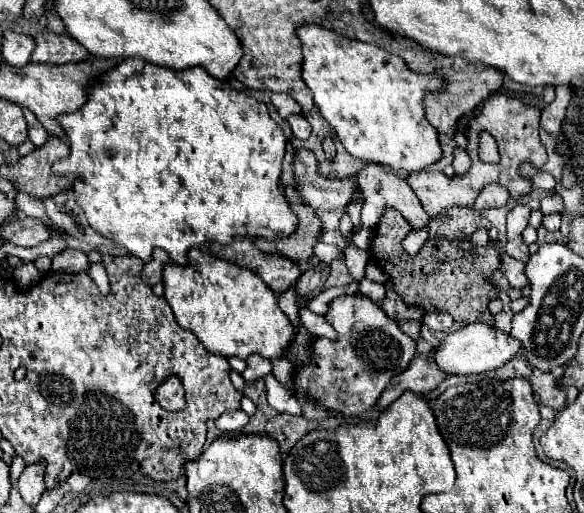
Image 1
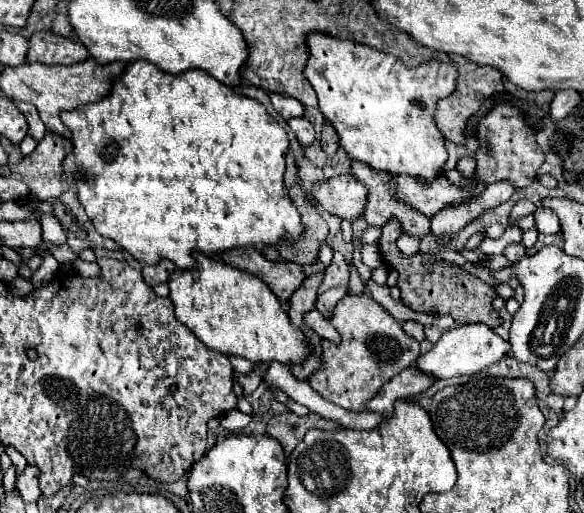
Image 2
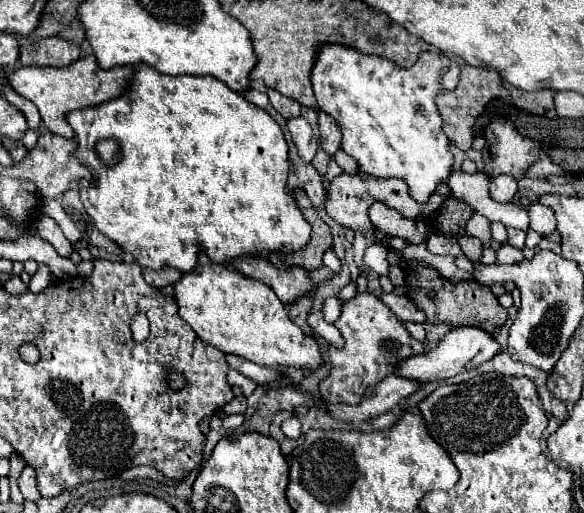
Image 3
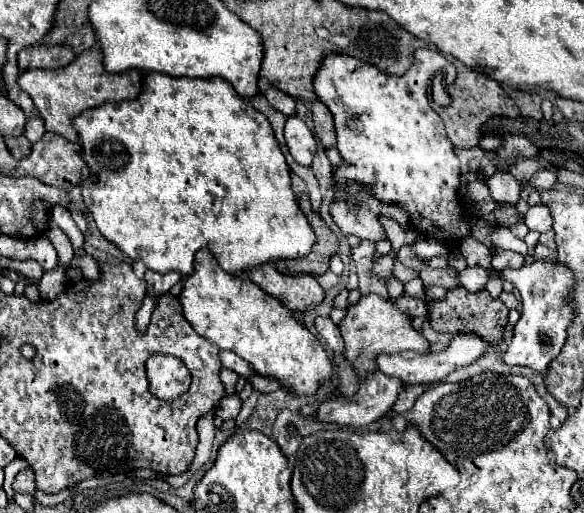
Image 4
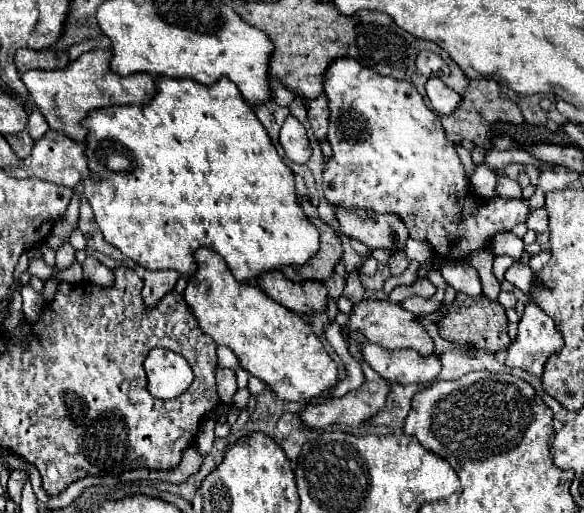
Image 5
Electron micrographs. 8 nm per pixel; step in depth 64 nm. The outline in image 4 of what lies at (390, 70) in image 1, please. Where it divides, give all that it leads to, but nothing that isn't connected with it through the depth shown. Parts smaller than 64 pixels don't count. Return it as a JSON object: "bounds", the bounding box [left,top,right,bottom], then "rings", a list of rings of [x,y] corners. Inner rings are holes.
{"bounds":[314,50,470,244],"rings":[[[416,50],[416,60],[412,68],[402,76],[392,76],[388,72],[380,72],[374,64],[360,62],[348,54],[332,52],[324,56],[316,76],[314,76],[314,92],[318,100],[332,112],[336,134],[338,134],[338,150],[344,158],[344,164],[336,168],[334,180],[336,186],[342,188],[348,180],[358,180],[370,184],[376,198],[384,202],[398,202],[406,206],[412,214],[412,224],[418,226],[430,238],[438,238],[446,244],[458,244],[466,236],[470,236],[470,212],[466,210],[464,200],[458,204],[458,182],[460,182],[460,162],[454,154],[454,146],[446,136],[444,122],[438,112],[430,106],[430,84],[436,72],[448,70],[448,84],[456,80],[456,68],[452,62],[444,58],[444,54],[436,50]]]}

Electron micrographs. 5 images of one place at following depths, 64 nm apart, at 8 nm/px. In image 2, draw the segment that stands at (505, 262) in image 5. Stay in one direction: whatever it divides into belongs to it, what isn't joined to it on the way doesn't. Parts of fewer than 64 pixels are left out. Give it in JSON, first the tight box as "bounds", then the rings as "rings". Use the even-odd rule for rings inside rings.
{"bounds":[504,242,526,262],"rings":[[[512,242],[512,244],[508,244],[506,246],[506,250],[504,250],[504,256],[508,258],[508,260],[512,260],[512,262],[518,262],[518,260],[522,260],[524,256],[526,256],[526,246],[524,244],[516,244],[516,242]]]}

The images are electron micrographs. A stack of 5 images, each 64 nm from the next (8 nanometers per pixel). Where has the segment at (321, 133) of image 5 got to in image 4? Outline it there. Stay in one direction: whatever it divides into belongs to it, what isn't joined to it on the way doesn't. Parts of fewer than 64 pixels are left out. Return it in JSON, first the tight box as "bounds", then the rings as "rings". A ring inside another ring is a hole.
{"bounds":[312,102,336,148],"rings":[[[314,102],[312,104],[312,118],[314,118],[316,136],[322,142],[322,146],[324,148],[336,146],[336,132],[334,132],[334,120],[332,120],[330,110],[324,104]]]}

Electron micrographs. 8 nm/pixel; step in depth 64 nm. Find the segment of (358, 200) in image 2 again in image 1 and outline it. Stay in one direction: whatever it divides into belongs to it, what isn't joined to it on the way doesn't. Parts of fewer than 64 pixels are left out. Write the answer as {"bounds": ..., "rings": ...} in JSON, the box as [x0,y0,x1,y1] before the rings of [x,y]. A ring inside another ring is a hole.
{"bounds":[294,148,354,210],"rings":[[[306,148],[294,150],[294,186],[304,204],[314,210],[334,210],[354,200],[354,184],[348,180],[328,180],[318,174],[318,160]]]}

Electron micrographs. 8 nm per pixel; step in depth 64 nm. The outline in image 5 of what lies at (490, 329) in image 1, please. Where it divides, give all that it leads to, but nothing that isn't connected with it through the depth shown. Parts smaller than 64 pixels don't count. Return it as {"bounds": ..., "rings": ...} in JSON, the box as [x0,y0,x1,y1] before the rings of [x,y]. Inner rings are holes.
{"bounds":[362,344,440,384],"rings":[[[364,344],[362,358],[382,378],[398,384],[430,384],[440,376],[440,356],[420,356],[416,350],[384,350],[378,344]]]}

